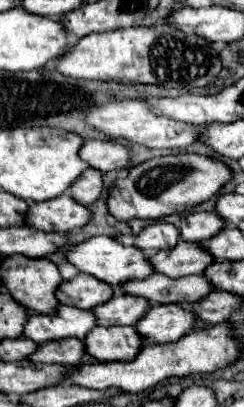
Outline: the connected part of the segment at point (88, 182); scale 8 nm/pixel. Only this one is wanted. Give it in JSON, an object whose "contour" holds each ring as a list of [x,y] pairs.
{"contour":[[[84,170],[84,174],[70,186],[70,192],[72,192],[72,198],[76,202],[84,202],[84,206],[92,206],[100,194],[102,194],[102,172],[100,170]]]}

